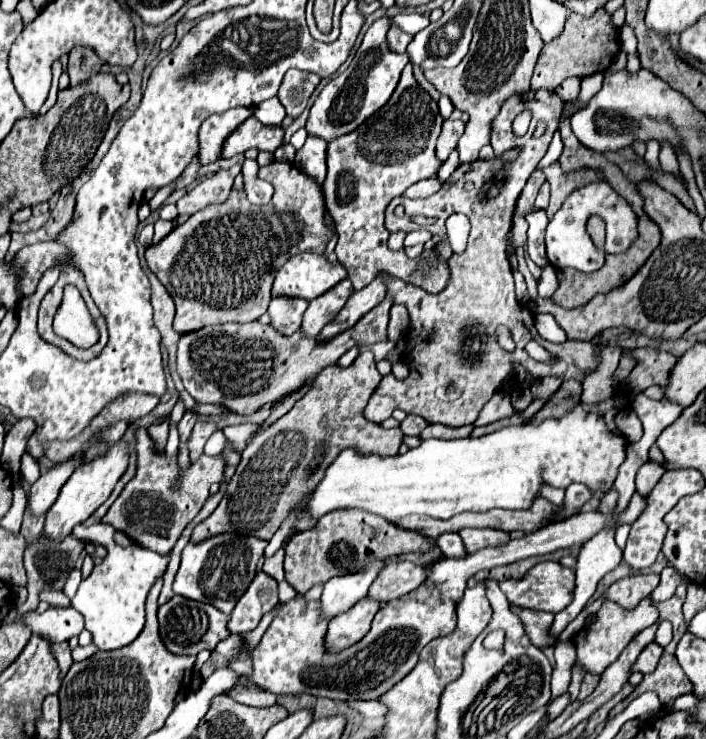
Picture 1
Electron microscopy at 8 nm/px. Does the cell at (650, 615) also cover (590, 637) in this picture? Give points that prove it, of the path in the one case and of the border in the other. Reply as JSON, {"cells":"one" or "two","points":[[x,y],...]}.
{"cells":"one","points":[[604,641]]}

